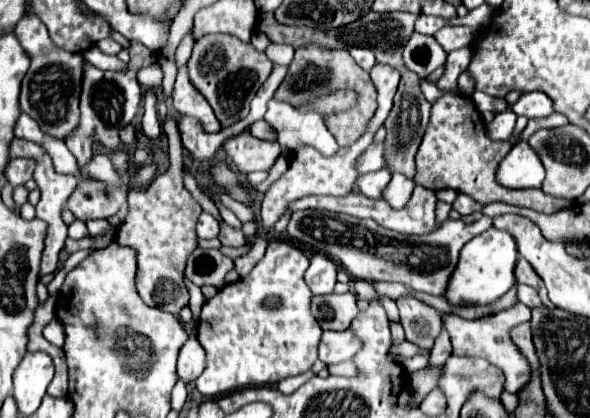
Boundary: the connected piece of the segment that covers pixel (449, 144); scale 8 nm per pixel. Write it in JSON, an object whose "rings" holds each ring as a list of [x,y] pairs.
{"rings":[[[443,95],[431,111],[431,121],[427,133],[417,151],[417,175],[415,183],[423,185],[431,191],[455,189],[457,193],[465,193],[481,205],[503,201],[517,207],[529,207],[539,213],[555,213],[571,205],[571,201],[563,201],[557,197],[547,197],[541,189],[507,189],[497,183],[495,173],[499,161],[507,155],[511,145],[507,141],[493,141],[487,137],[487,125],[483,123],[483,115],[477,111],[475,103],[471,109],[469,97],[461,95]]]}

